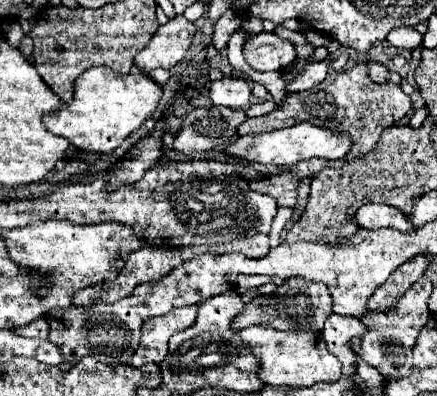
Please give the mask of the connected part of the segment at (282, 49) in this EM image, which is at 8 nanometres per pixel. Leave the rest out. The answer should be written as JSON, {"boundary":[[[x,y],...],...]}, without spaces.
{"boundary":[[[262,32],[244,44],[244,56],[246,62],[258,72],[280,72],[296,60],[296,50],[290,40],[278,38],[274,32]]]}

